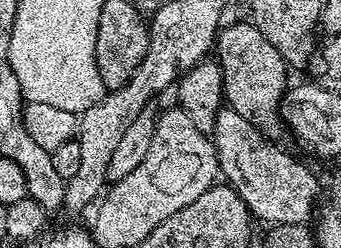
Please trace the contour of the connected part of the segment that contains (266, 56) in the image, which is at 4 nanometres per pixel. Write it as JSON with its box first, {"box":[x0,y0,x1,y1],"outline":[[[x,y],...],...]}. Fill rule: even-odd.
{"box":[217,22,289,137],"outline":[[[254,22],[224,26],[217,36],[217,62],[223,70],[223,93],[226,106],[231,107],[245,121],[249,121],[268,136],[275,137],[281,131],[283,96],[289,90],[287,83],[288,63],[281,53],[264,37]]]}

